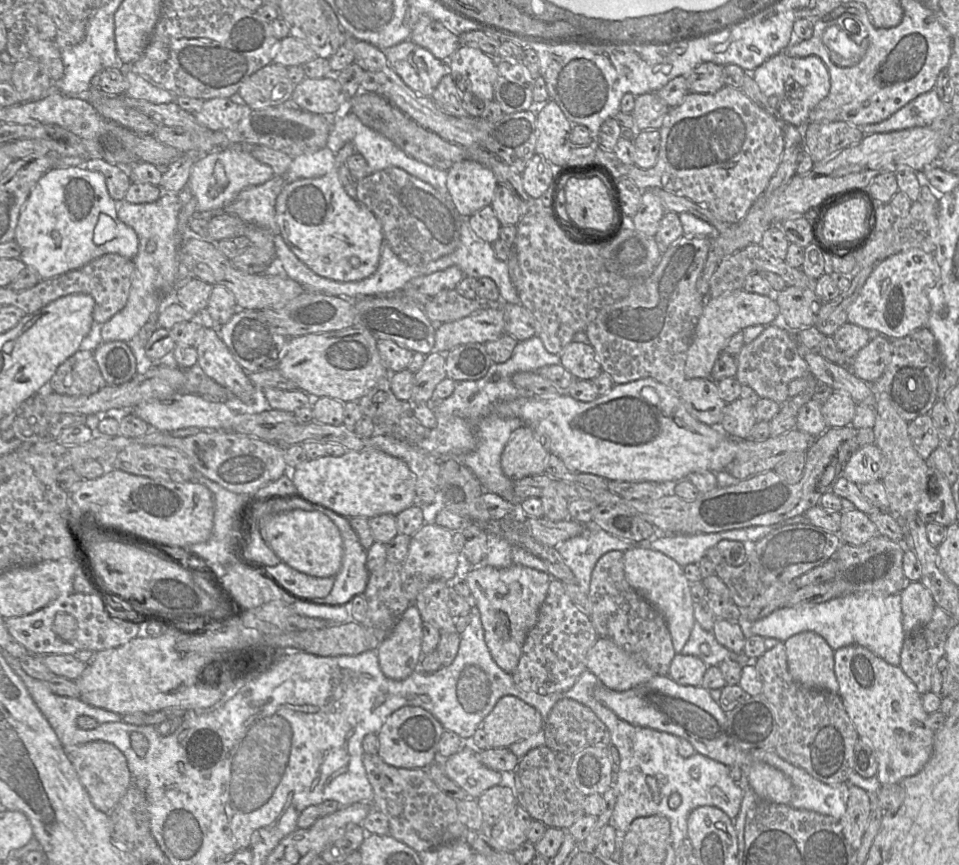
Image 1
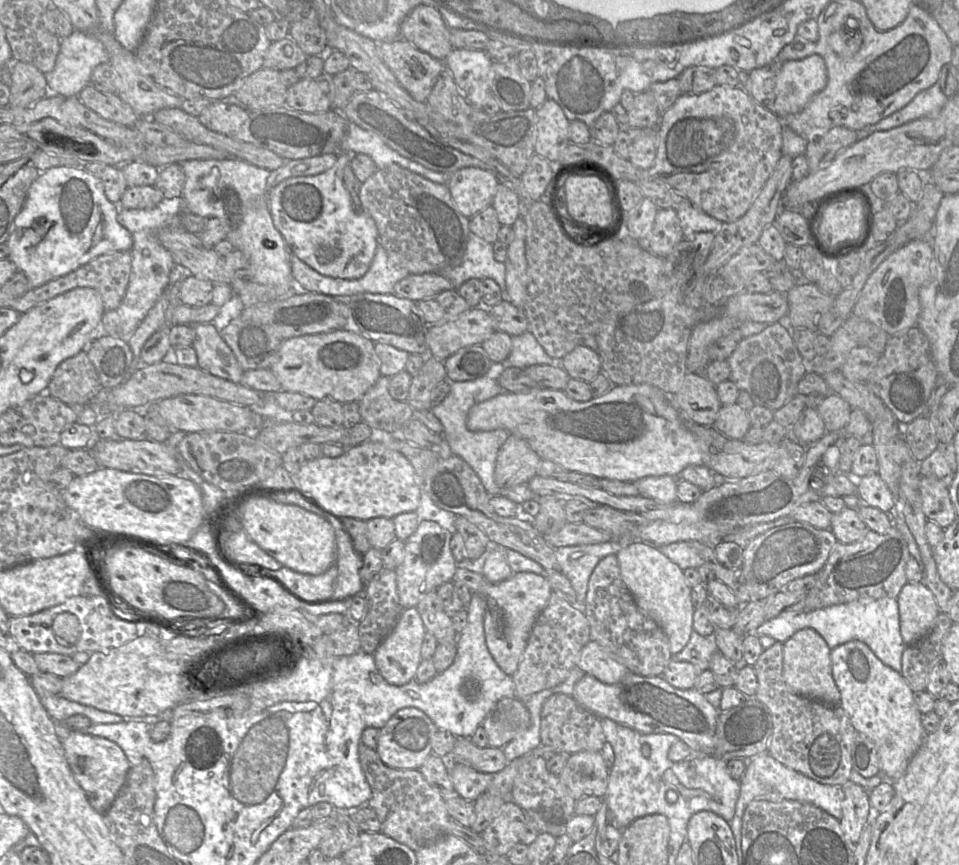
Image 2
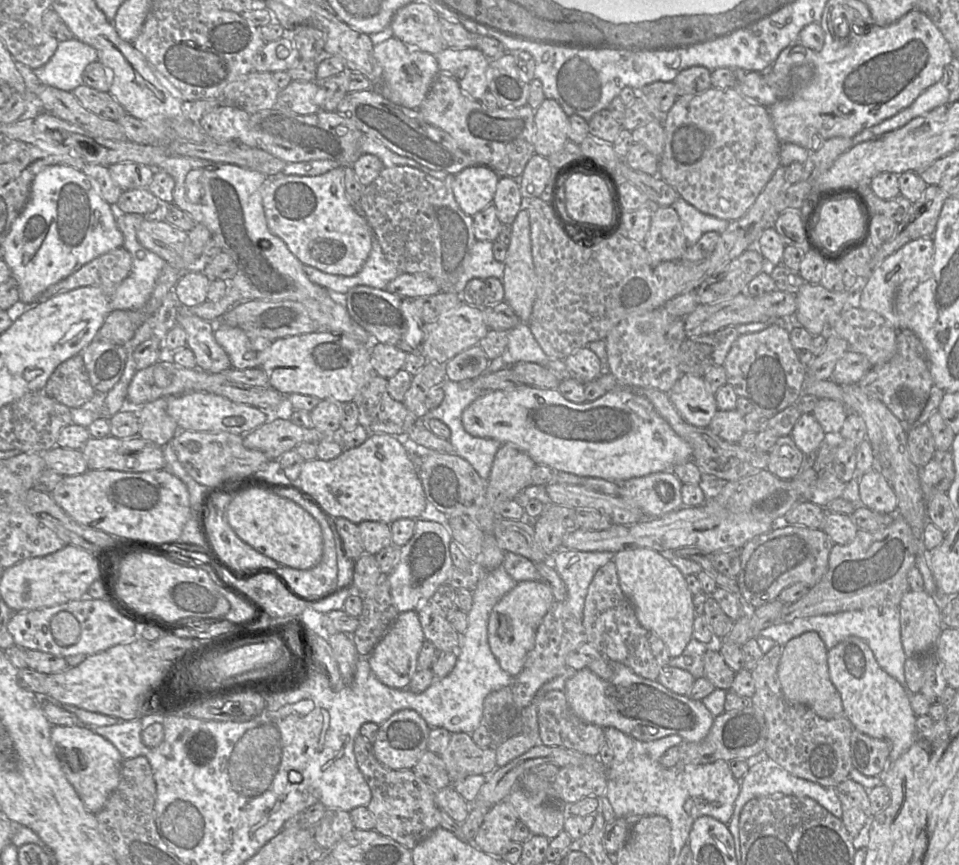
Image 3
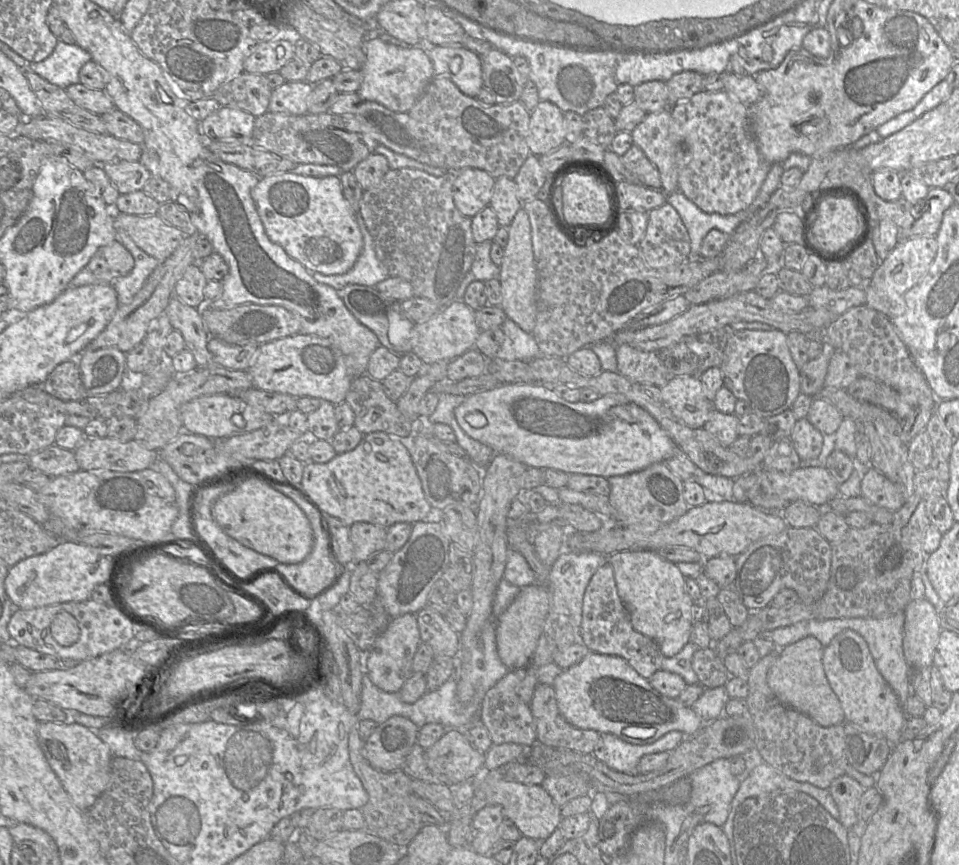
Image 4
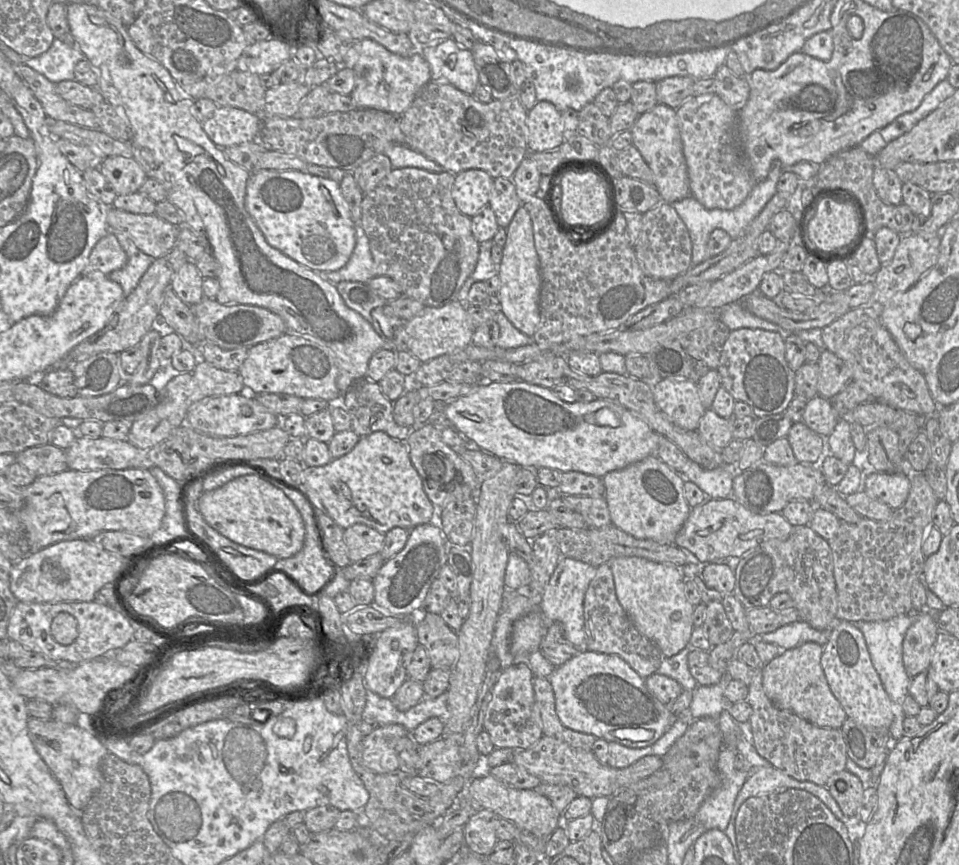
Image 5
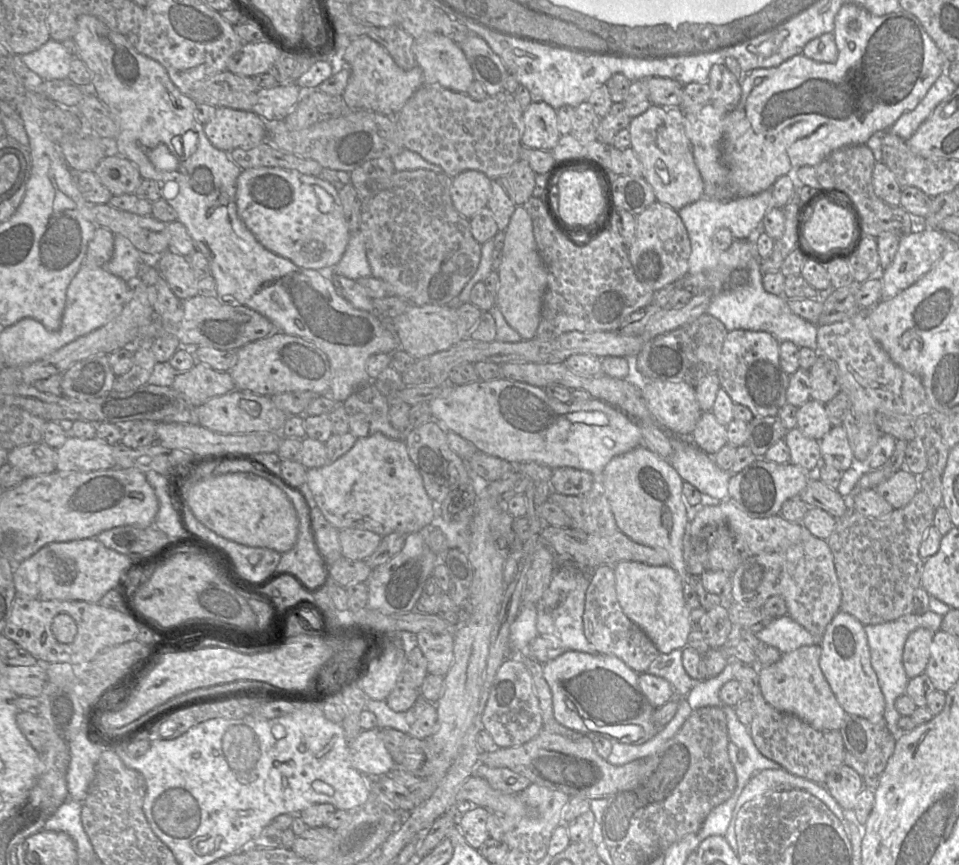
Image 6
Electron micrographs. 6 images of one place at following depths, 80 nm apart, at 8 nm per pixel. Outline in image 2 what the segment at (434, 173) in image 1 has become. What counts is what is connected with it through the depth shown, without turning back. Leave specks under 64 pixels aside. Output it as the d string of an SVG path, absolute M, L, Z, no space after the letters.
M349 122L348 131L340 144L340 152L367 154L372 158L378 169L390 164L398 164L426 179L448 185L451 174L441 173L422 166L389 147L377 134L365 130L353 122Z

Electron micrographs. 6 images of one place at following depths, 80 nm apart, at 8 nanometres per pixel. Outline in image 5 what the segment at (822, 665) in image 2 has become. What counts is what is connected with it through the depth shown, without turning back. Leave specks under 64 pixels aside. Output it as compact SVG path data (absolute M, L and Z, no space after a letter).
M807 642L783 651L762 667L763 689L779 709L792 712L821 728L841 729L847 715L832 694L821 667L823 647L815 642Z

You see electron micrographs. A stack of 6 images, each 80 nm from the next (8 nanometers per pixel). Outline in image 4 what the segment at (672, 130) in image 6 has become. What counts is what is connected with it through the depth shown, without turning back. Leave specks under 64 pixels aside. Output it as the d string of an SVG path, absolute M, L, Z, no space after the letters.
M670 109L648 113L631 132L633 144L639 147L657 168L662 191L667 195L678 191L675 147L670 141Z

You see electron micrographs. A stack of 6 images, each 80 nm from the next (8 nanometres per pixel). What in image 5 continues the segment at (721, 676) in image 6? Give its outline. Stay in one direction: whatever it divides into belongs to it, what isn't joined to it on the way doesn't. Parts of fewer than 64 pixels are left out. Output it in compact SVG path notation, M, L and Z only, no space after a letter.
M726 673L722 679L714 685L698 685L693 690L693 697L690 704L690 716L692 719L704 717L717 718L727 707L724 697L724 690L728 681L732 679Z

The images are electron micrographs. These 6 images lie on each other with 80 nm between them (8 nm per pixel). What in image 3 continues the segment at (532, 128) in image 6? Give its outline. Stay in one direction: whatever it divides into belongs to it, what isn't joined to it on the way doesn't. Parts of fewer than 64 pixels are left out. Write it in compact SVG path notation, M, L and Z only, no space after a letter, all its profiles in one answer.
M545 98L534 112L535 154L548 158L569 141L569 117L553 99Z

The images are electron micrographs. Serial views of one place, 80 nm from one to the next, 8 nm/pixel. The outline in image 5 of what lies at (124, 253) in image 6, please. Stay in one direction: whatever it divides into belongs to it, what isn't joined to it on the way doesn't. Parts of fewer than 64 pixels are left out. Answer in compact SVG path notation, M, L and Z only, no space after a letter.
M114 233L121 247L126 252L128 261L123 268L111 272L108 277L120 284L125 297L127 297L136 288L141 277L155 259L139 250L123 233Z

